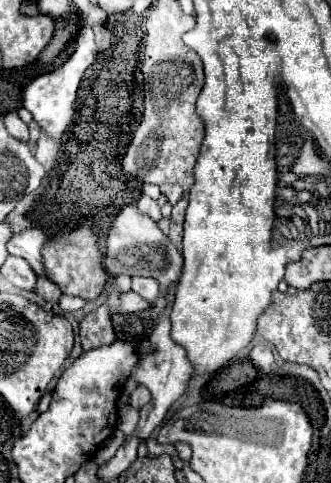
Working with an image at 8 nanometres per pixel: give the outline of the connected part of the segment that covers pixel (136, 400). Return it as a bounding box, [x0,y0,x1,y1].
[129,386,151,410]

